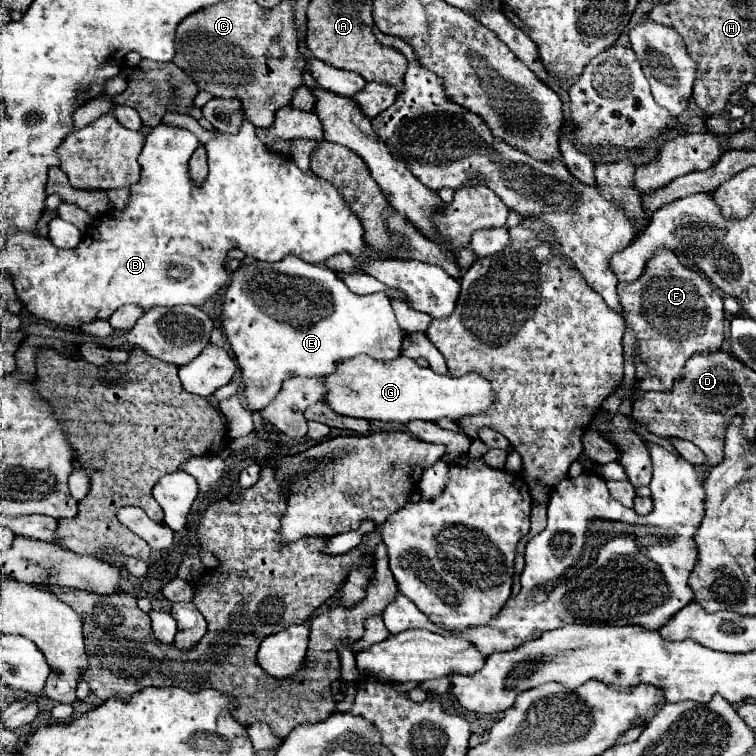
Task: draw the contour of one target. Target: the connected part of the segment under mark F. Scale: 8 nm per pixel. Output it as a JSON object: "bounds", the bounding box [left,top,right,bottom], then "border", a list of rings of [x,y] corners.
{"bounds":[617,252,723,402],"border":[[[655,252],[637,282],[617,286],[625,324],[637,336],[637,380],[631,402],[639,392],[671,390],[685,362],[697,352],[715,352],[723,344],[723,298],[697,270],[679,262],[675,252]]]}

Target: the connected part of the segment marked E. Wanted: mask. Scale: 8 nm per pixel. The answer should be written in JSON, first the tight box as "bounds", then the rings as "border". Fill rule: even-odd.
{"bounds":[221,256,403,412],"border":[[[285,256],[279,262],[245,258],[231,274],[221,324],[235,358],[239,354],[247,410],[251,412],[265,408],[285,378],[323,378],[335,372],[335,362],[357,354],[393,360],[401,354],[403,342],[385,292],[357,296],[333,270],[295,256]]]}

